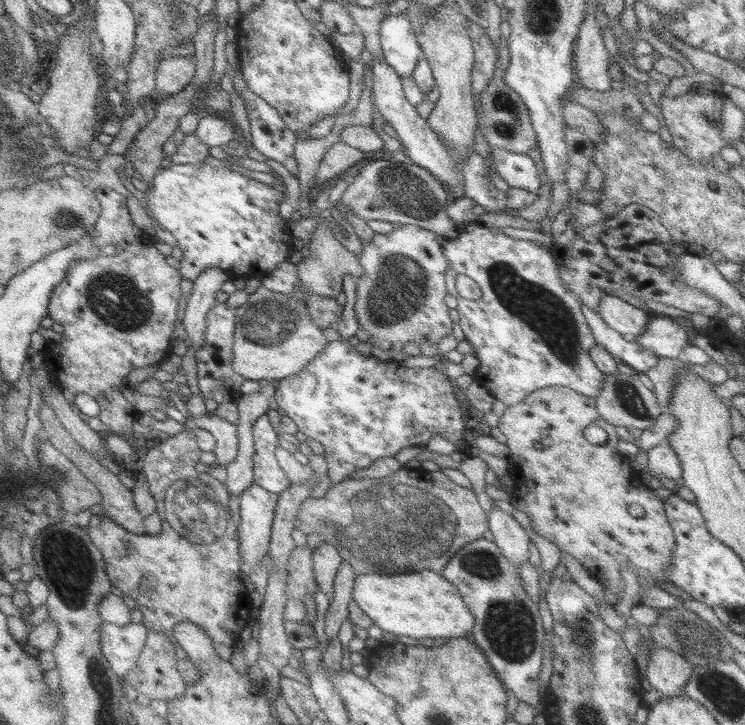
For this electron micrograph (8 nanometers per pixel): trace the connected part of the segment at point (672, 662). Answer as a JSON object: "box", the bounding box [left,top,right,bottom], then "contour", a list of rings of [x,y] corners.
{"box":[645,646,692,699],"contour":[[[653,646],[646,663],[645,679],[659,699],[682,696],[682,688],[688,683],[692,664],[681,655],[663,647]]]}

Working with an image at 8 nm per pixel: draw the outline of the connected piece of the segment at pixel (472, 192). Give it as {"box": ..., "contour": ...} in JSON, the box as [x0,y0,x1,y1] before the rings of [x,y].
{"box":[461,152,505,213],"contour":[[[472,152],[467,157],[467,163],[461,166],[462,186],[464,196],[481,206],[484,212],[501,213],[505,208],[505,193],[499,191],[484,178],[486,165],[481,162],[478,154]]]}

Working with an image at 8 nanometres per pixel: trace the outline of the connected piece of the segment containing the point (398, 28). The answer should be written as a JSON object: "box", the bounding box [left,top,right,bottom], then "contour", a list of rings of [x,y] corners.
{"box":[378,15,424,77],"contour":[[[387,15],[380,21],[378,35],[385,64],[400,77],[409,77],[415,65],[424,60],[411,23],[405,15]]]}

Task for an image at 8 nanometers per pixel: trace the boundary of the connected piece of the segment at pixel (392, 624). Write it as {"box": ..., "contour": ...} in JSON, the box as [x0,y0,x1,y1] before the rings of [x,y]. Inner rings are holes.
{"box":[352,570,474,638],"contour":[[[420,570],[415,573],[355,575],[352,599],[372,624],[393,636],[423,638],[466,638],[474,625],[473,615],[465,606],[455,585],[439,573]]]}

